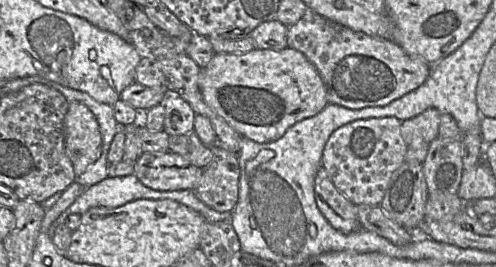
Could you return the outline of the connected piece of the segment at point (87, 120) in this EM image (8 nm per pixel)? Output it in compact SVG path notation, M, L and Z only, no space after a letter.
M69 102L64 119L65 145L76 177L102 153L102 135L95 115L82 103Z

